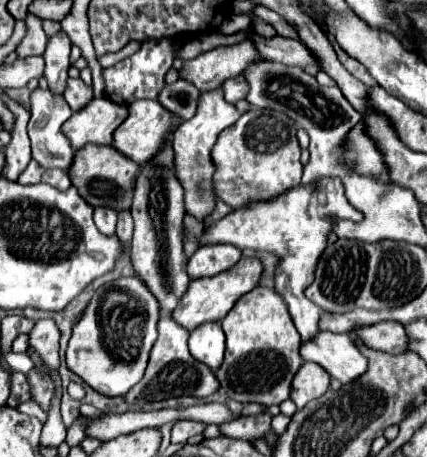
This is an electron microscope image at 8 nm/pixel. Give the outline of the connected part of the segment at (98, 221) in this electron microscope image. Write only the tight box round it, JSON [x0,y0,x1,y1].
[94,206,116,236]

